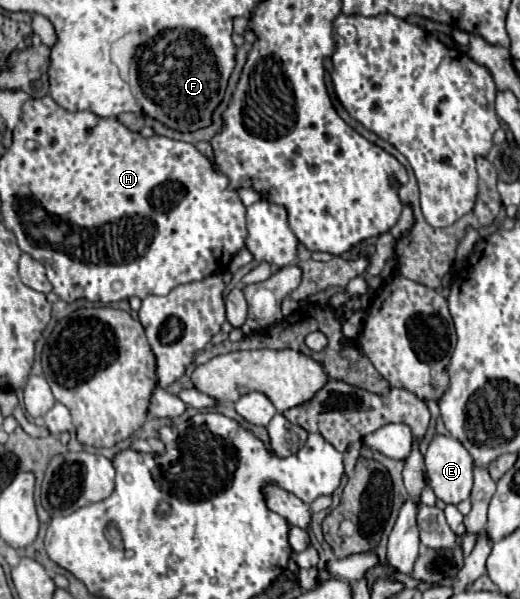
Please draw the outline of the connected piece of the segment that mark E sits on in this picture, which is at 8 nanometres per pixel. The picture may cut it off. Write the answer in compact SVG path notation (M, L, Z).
M435 436L425 454L429 486L445 504L459 504L473 488L473 458L465 446L447 436Z

